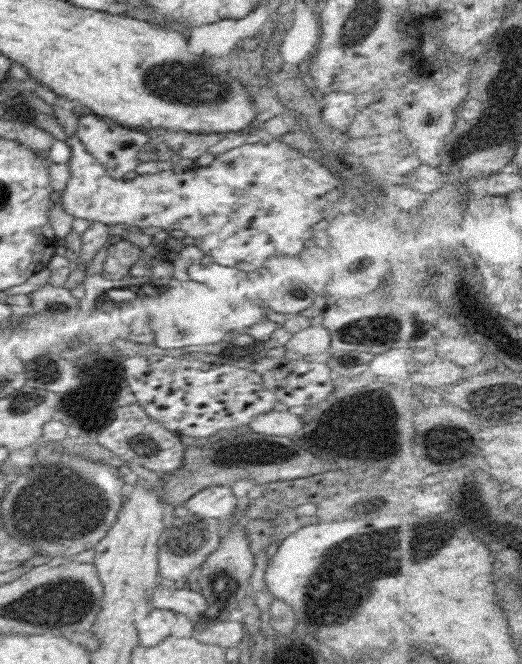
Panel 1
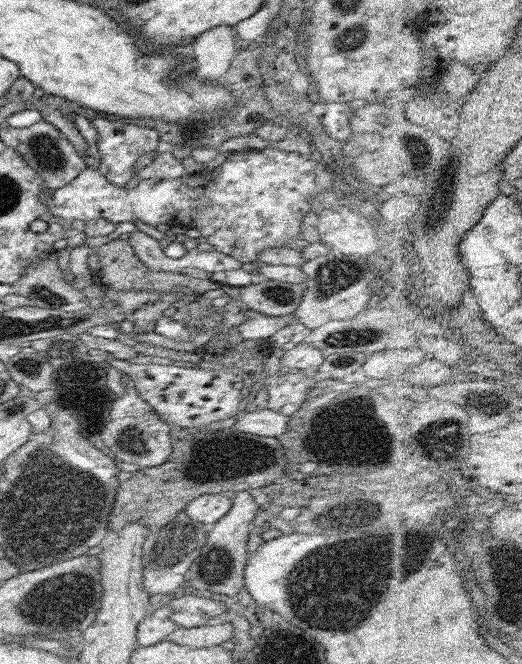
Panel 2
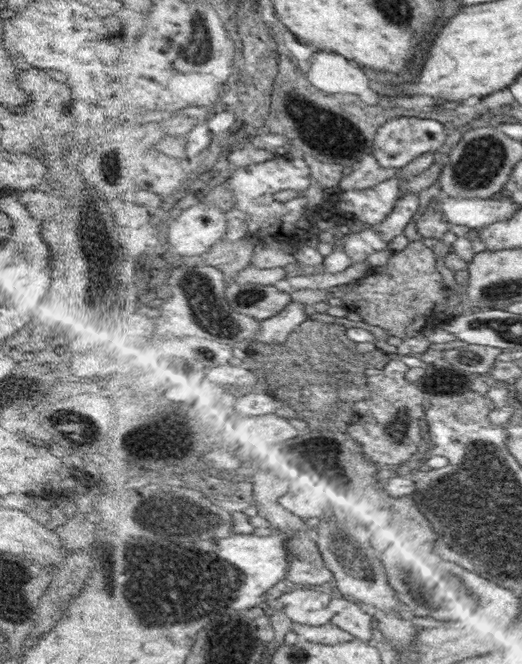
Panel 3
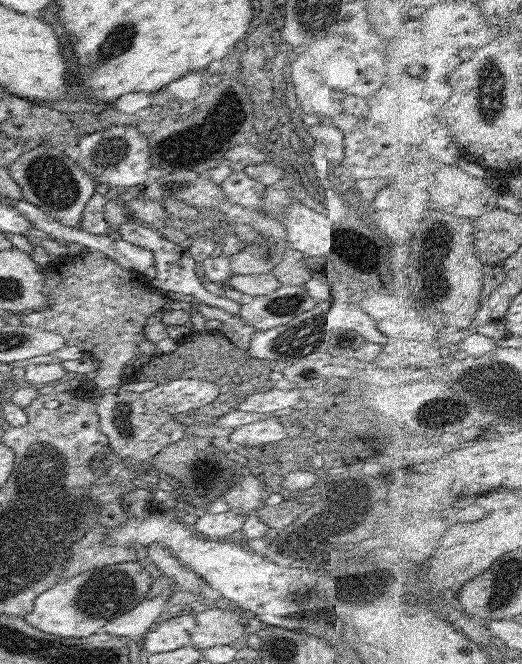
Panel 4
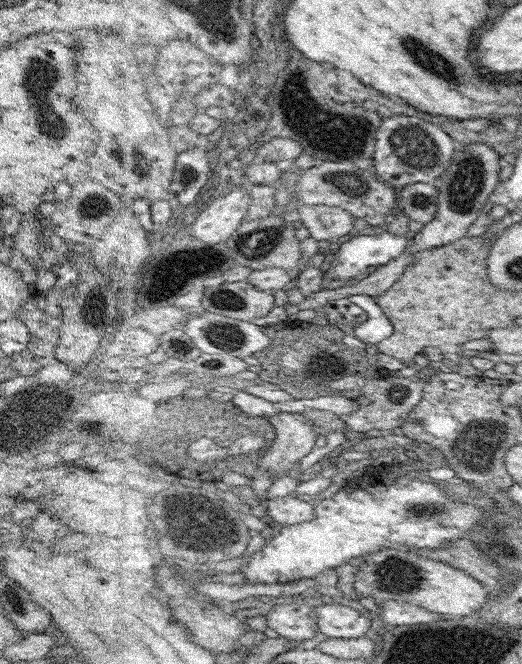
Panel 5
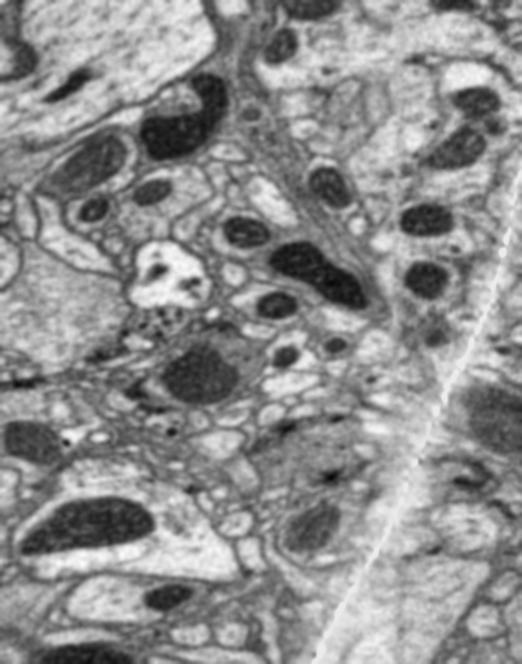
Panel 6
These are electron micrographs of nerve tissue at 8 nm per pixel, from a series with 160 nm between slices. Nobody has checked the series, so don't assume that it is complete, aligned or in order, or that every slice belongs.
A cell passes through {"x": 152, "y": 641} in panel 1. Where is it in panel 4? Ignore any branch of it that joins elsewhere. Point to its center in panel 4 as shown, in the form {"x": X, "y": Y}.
{"x": 174, "y": 633}

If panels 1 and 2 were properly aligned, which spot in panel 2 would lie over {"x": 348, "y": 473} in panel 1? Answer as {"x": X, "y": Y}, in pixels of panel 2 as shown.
{"x": 340, "y": 475}

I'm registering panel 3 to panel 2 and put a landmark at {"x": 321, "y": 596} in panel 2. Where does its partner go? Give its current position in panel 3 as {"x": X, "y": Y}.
{"x": 194, "y": 592}

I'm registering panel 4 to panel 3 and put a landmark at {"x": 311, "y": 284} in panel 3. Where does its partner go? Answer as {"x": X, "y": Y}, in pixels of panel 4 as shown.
{"x": 215, "y": 294}

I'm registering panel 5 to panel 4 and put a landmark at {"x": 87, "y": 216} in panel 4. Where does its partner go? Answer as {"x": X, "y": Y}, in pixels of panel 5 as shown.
{"x": 431, "y": 205}

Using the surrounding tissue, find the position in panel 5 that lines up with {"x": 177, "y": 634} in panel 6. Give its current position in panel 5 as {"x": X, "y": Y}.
{"x": 349, "y": 624}

